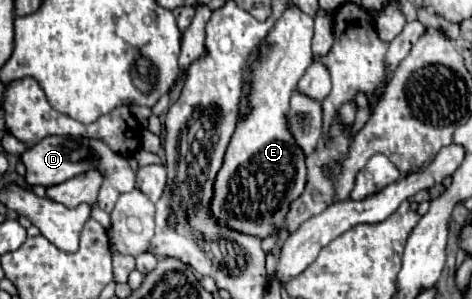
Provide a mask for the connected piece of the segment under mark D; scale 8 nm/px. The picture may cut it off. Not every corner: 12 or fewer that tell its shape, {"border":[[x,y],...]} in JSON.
{"border":[[44,137],[20,155],[26,183],[104,173],[100,209],[132,191],[126,157],[100,139]]}

